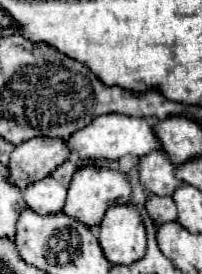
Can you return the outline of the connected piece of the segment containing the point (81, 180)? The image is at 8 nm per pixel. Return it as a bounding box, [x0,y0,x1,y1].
[64,164,132,228]

